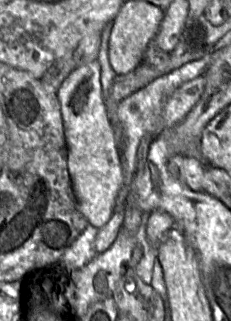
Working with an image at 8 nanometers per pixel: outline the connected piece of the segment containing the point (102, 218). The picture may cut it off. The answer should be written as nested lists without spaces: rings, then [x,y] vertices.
[[[98,59],[80,64],[57,91],[68,148],[68,170],[76,202],[89,224],[100,229],[113,216],[123,184],[121,153],[106,106]]]

